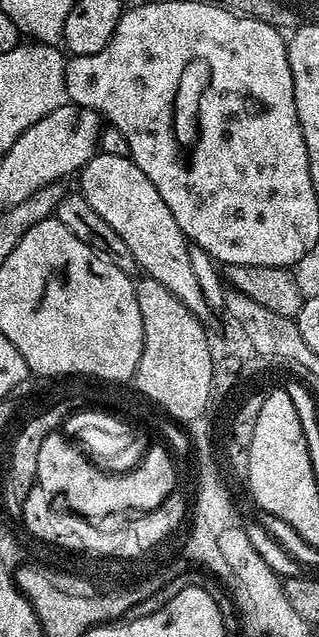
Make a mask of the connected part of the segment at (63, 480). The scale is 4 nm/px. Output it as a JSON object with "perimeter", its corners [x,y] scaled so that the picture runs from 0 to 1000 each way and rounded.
{"perimeter":[[[188,677],[154,678],[147,688],[122,700],[122,725],[116,727],[113,758],[129,761],[157,780],[204,783],[201,796],[270,816],[304,819],[313,810],[342,810],[351,804],[404,804],[401,807],[451,807],[486,801],[558,765],[555,735],[536,710],[511,699],[483,695],[458,703],[455,717],[408,741],[326,741],[307,728],[295,728],[263,708],[213,683],[191,684]]]}

